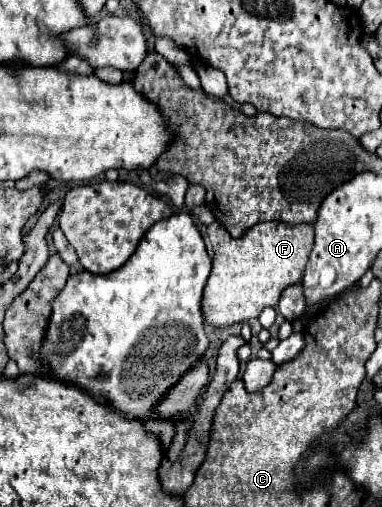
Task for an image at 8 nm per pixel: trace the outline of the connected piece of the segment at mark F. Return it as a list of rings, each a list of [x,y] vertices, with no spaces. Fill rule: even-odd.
[[[213,221],[211,225],[207,225],[207,235],[215,249],[215,257],[213,257],[213,271],[203,291],[203,315],[205,315],[207,325],[219,327],[219,329],[229,327],[233,323],[255,319],[265,307],[275,307],[283,289],[287,285],[301,281],[303,269],[305,269],[305,263],[313,245],[313,225],[309,223],[303,223],[303,225],[287,225],[283,221],[257,223],[251,229],[247,229],[243,237],[233,239],[227,233],[227,229],[223,229],[223,225]]]

